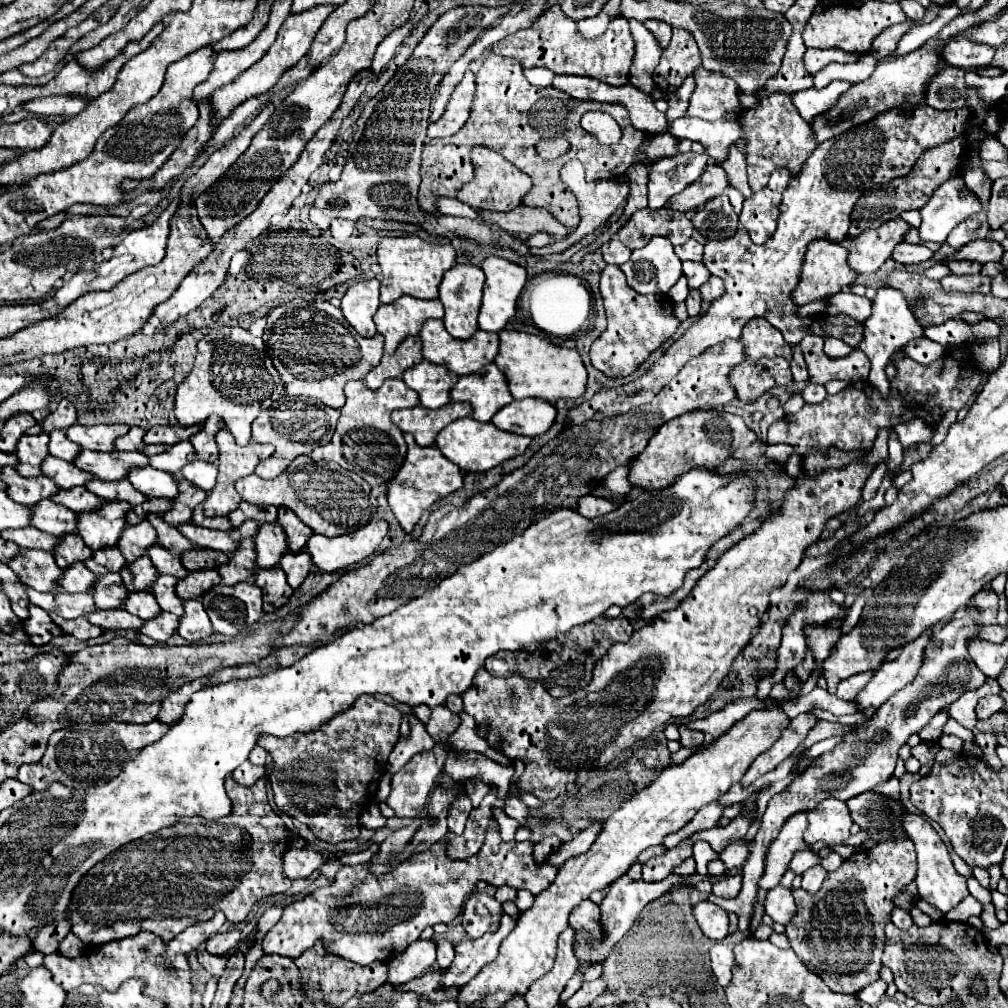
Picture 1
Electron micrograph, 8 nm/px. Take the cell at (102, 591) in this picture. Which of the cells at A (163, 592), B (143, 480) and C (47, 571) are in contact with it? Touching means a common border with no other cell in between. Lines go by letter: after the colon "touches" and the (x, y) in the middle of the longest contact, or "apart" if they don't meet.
A: apart
B: apart
C: apart

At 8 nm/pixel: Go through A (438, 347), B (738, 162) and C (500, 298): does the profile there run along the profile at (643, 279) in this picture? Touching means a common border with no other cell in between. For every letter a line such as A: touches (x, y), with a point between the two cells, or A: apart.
A: apart
B: apart
C: apart

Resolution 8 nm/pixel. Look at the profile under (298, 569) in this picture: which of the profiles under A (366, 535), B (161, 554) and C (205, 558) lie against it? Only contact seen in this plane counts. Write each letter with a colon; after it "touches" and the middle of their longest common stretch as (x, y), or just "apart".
A: touches (310, 557)
B: apart
C: apart

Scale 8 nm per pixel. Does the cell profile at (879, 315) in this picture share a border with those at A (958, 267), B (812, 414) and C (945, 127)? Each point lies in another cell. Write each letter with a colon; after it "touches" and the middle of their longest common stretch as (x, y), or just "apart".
A: apart
B: touches (877, 389)
C: touches (862, 336)

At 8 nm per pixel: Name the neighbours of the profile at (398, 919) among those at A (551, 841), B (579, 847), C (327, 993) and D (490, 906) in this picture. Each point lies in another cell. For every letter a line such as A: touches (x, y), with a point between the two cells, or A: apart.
A: touches (533, 857)
B: touches (551, 865)
C: touches (357, 962)
D: touches (466, 900)

